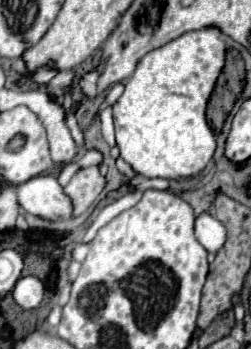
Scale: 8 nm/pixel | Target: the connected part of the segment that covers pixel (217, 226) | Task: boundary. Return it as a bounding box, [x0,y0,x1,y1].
[196,212,226,252]

